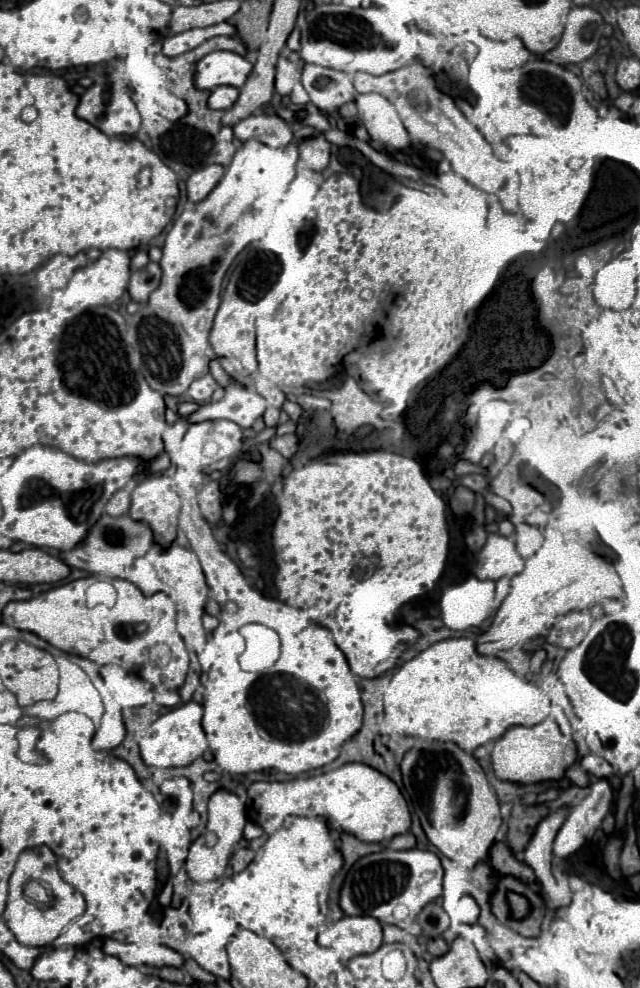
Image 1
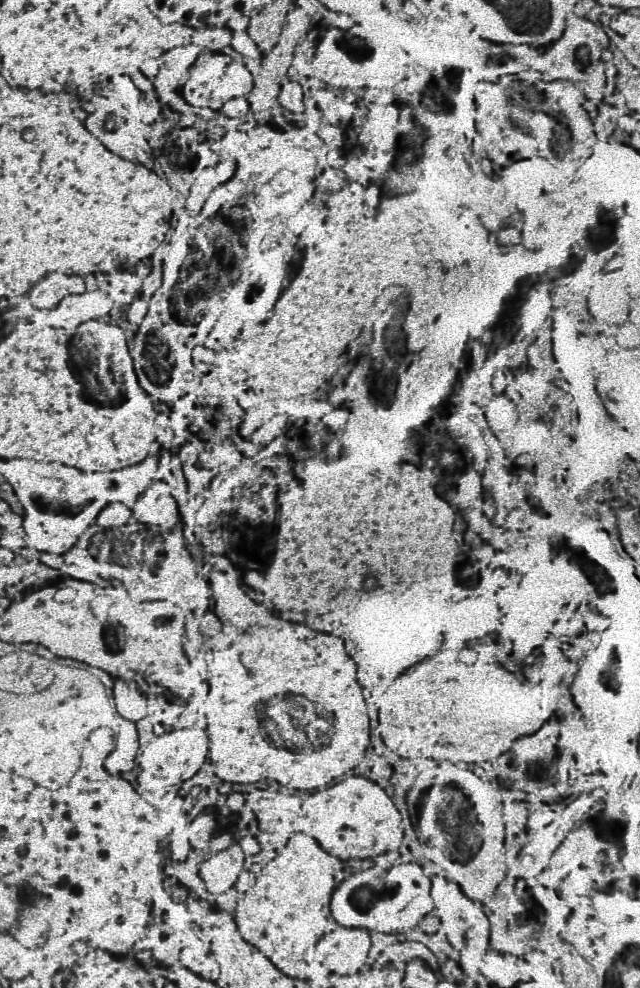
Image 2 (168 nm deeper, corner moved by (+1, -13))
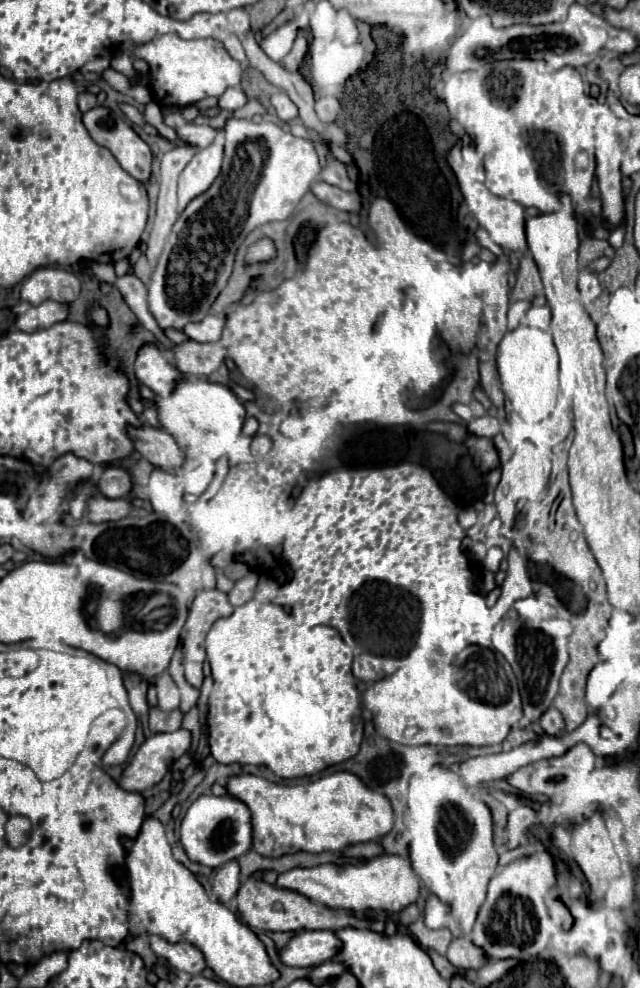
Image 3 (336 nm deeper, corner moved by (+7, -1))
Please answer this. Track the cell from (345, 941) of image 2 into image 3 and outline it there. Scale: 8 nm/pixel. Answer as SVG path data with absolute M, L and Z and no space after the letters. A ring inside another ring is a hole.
M302 931L280 949L280 959L290 967L312 967L334 959L342 951L336 931Z

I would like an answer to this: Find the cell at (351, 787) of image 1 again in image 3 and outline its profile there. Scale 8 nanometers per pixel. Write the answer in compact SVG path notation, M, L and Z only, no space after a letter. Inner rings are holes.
M342 771L306 785L276 785L256 775L236 775L226 785L228 793L244 801L252 813L254 851L266 857L308 851L342 853L346 847L378 841L390 833L394 809L388 797L368 789L360 777Z

